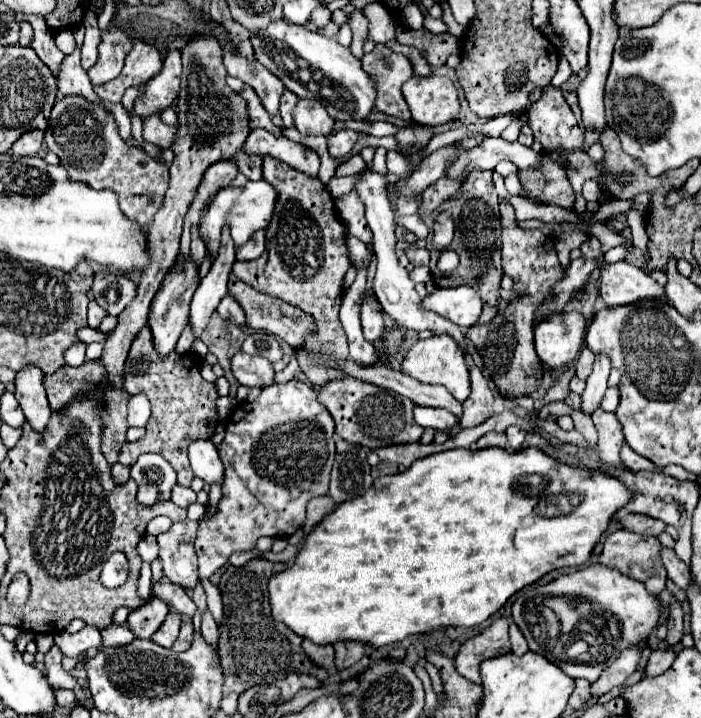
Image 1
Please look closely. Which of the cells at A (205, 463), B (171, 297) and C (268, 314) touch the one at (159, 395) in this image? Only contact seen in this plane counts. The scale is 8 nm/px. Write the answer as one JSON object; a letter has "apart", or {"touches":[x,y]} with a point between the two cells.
{"A":{"touches":[187,455]},"B":{"touches":[153,344]},"C":"apart"}

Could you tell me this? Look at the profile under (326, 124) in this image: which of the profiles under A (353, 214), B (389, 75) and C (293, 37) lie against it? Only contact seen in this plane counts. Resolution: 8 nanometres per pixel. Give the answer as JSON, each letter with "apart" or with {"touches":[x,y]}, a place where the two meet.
{"A":"apart","B":"apart","C":{"touches":[321,104]}}

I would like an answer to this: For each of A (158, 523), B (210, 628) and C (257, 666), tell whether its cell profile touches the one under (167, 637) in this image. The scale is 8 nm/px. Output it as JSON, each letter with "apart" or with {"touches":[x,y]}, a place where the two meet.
{"A":"apart","B":"apart","C":"apart"}

